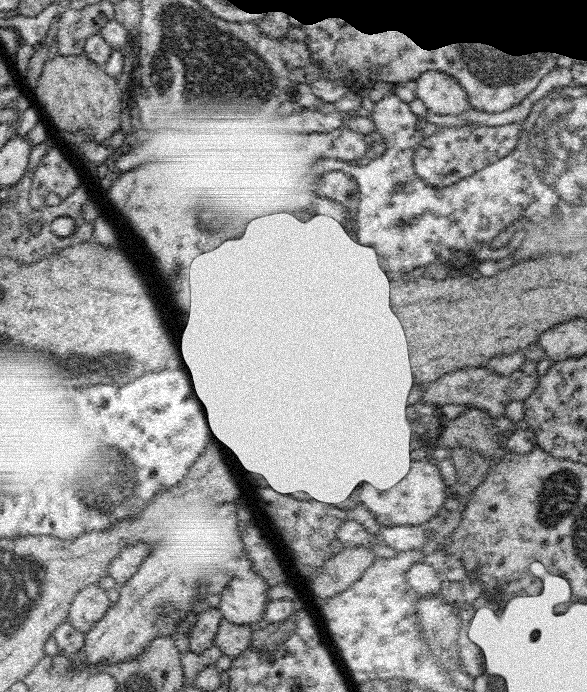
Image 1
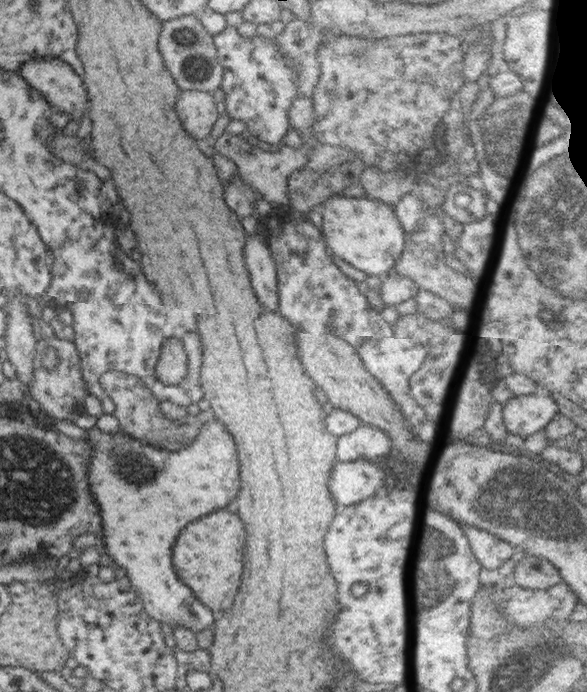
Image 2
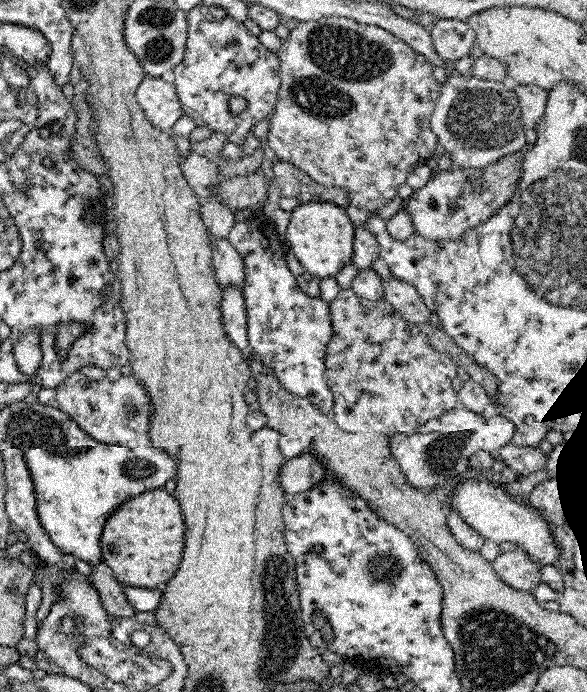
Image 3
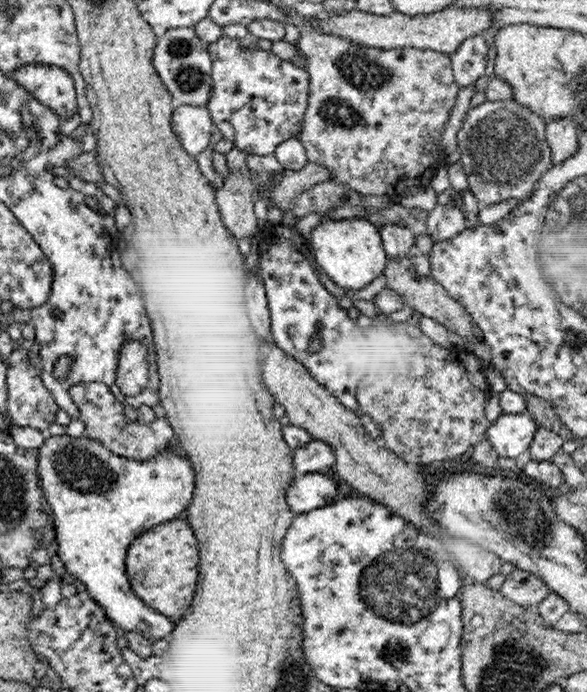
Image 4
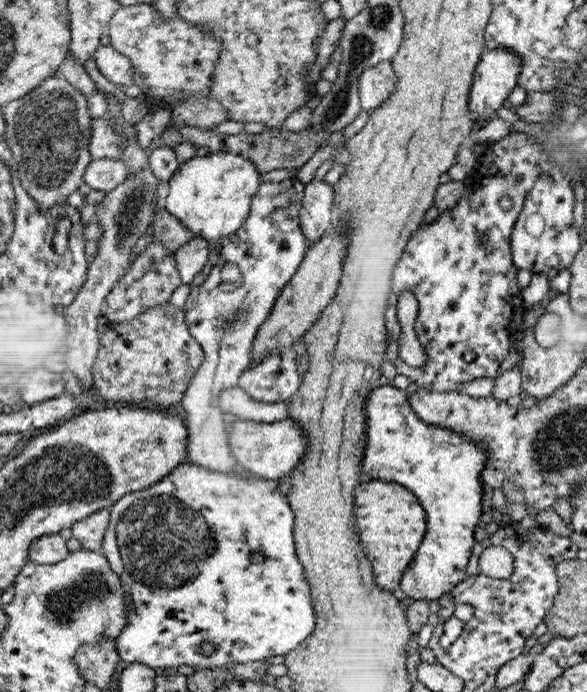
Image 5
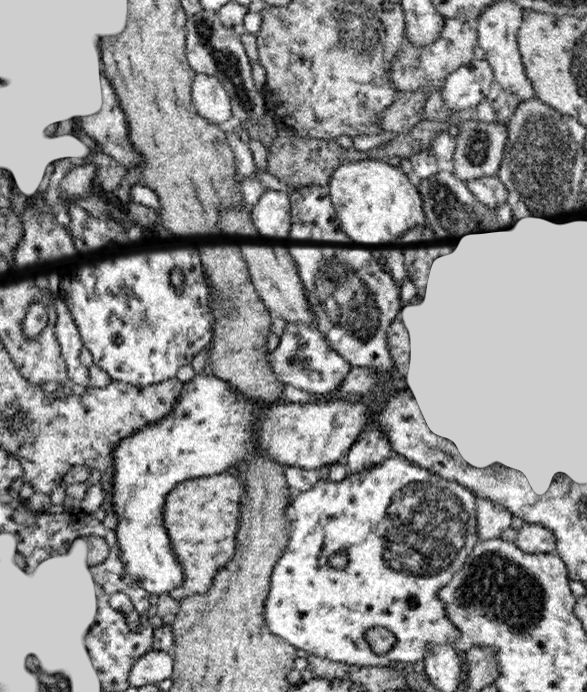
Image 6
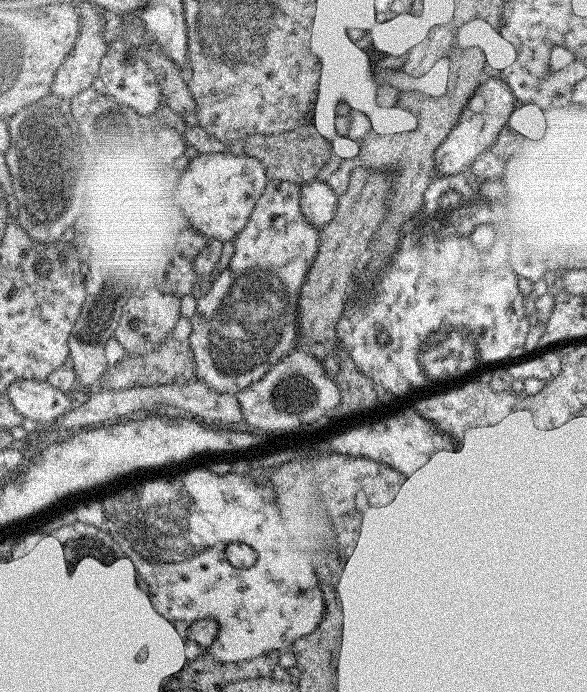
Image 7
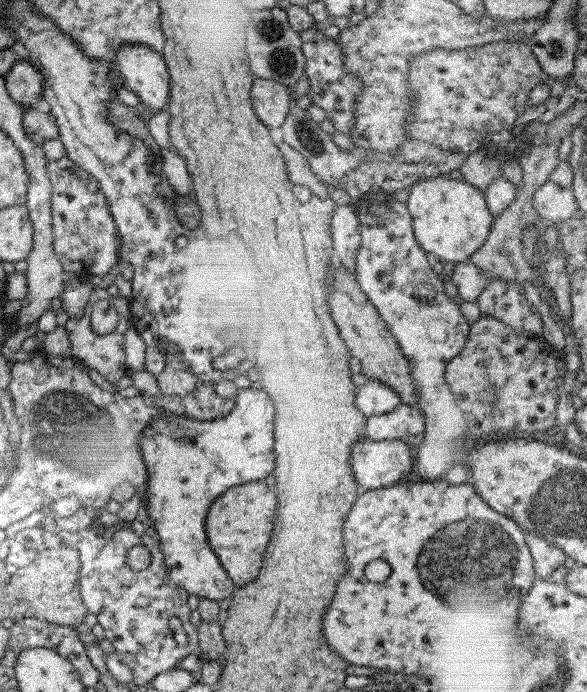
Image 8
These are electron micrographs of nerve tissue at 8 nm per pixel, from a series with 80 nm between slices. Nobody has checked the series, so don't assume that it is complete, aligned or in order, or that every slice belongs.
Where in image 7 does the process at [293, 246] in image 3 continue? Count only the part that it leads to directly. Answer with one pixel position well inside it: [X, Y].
[216, 193]

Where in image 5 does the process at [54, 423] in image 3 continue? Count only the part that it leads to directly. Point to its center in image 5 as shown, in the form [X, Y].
[444, 470]

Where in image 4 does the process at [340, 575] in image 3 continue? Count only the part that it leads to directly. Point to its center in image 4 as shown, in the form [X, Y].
[381, 613]

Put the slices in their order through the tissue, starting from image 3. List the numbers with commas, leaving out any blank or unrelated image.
3, 1, 4, 2, 8, 5, 6, 7

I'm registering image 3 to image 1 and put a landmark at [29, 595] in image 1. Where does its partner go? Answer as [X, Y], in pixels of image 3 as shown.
[505, 630]

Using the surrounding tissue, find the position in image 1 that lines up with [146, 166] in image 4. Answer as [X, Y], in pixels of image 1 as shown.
[536, 292]

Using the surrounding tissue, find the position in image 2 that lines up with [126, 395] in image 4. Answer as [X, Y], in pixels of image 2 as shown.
[165, 385]

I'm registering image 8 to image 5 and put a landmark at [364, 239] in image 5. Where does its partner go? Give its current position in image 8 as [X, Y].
[295, 245]

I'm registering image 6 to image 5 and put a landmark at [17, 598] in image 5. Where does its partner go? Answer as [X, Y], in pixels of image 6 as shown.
[568, 591]

